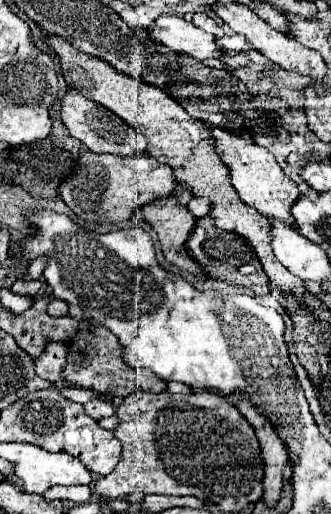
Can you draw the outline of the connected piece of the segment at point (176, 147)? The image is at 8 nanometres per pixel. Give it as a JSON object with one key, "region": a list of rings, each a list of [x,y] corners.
{"region":[[[50,34],[50,36],[46,36],[44,42],[60,58],[60,70],[62,70],[62,76],[64,76],[68,88],[78,90],[86,98],[92,98],[94,102],[102,104],[104,108],[112,110],[116,116],[126,120],[130,126],[134,126],[148,142],[146,152],[152,158],[156,158],[160,164],[168,164],[174,170],[176,182],[190,184],[194,196],[210,198],[212,200],[210,214],[214,218],[216,228],[242,234],[254,246],[254,250],[264,266],[266,276],[270,278],[272,284],[278,286],[278,290],[298,294],[298,298],[302,298],[302,294],[306,294],[304,282],[300,278],[296,278],[294,274],[290,274],[272,254],[268,220],[262,214],[258,214],[258,210],[246,206],[238,198],[234,186],[230,186],[230,176],[226,172],[226,166],[222,166],[222,160],[214,154],[214,148],[210,146],[210,134],[206,134],[206,126],[200,120],[192,118],[174,98],[170,98],[160,88],[150,86],[144,80],[138,80],[134,76],[120,74],[106,60],[76,50],[64,38]]]}

